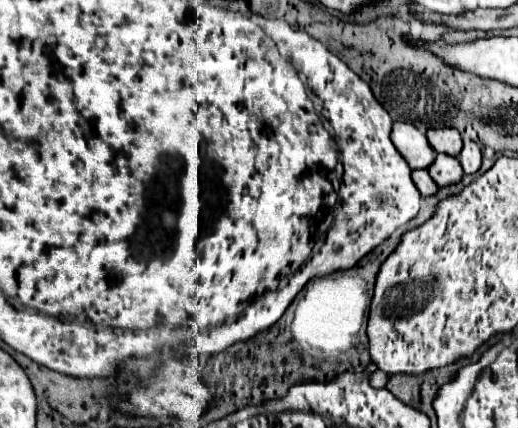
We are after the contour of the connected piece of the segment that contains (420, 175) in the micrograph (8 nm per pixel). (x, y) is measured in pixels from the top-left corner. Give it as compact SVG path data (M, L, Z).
M413 170L411 172L411 178L413 178L415 186L419 188L421 196L431 196L431 194L437 192L437 184L433 182L433 178L429 176L427 170Z

